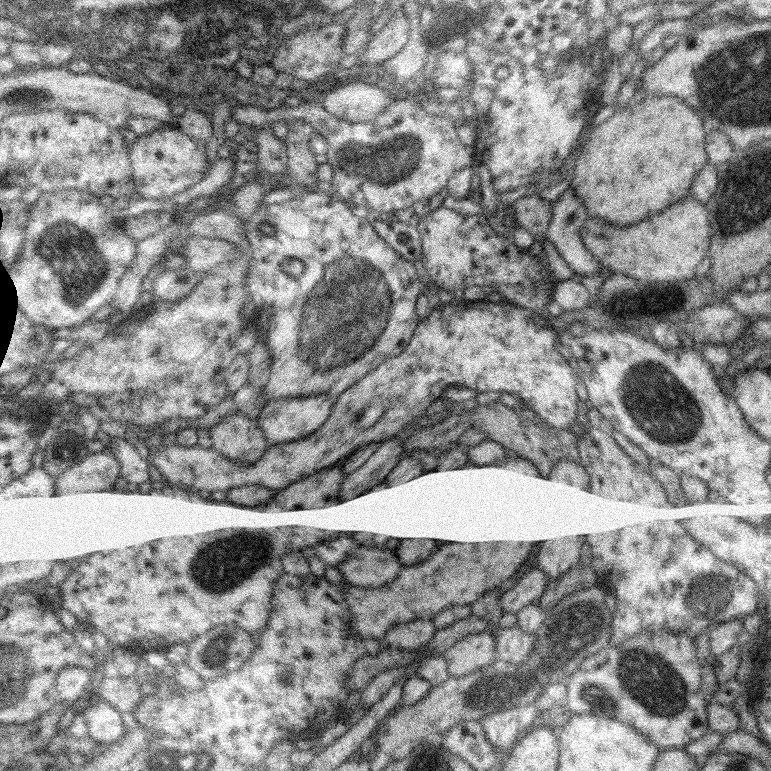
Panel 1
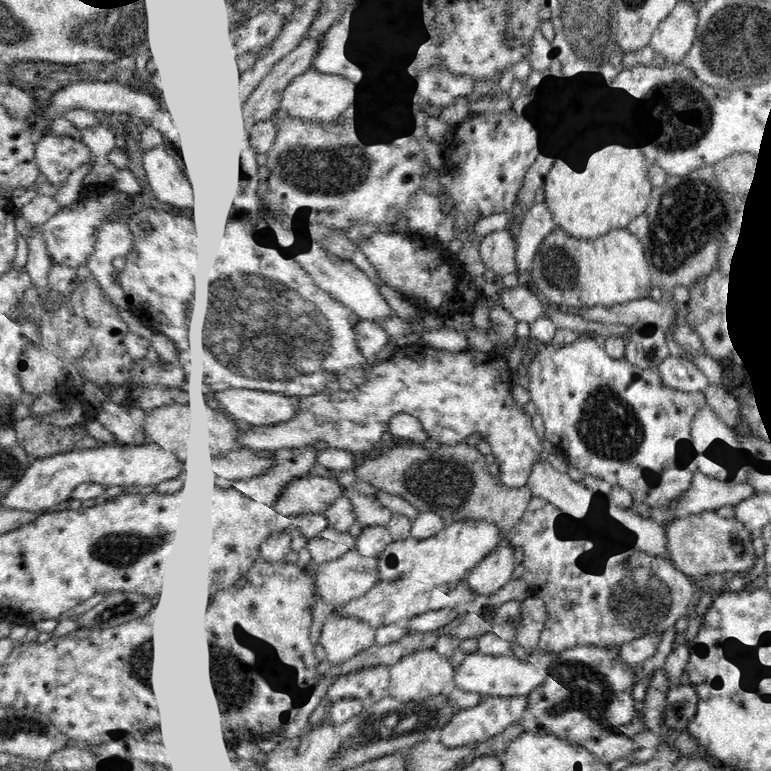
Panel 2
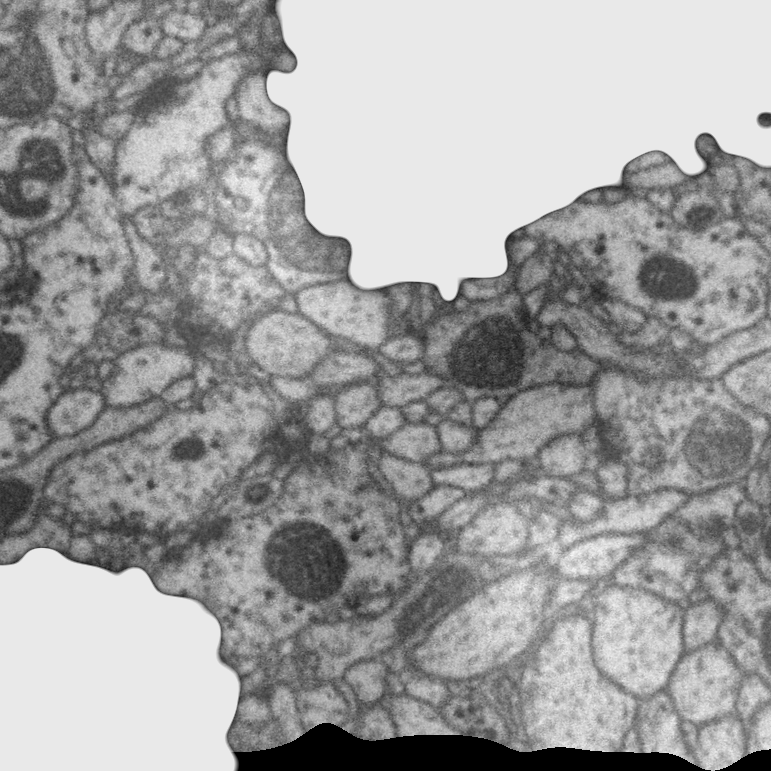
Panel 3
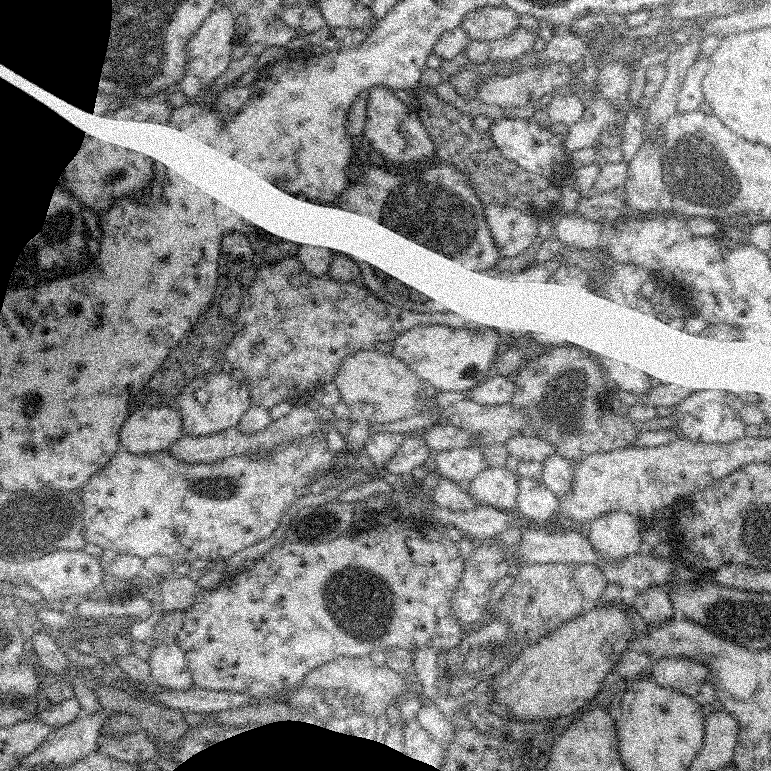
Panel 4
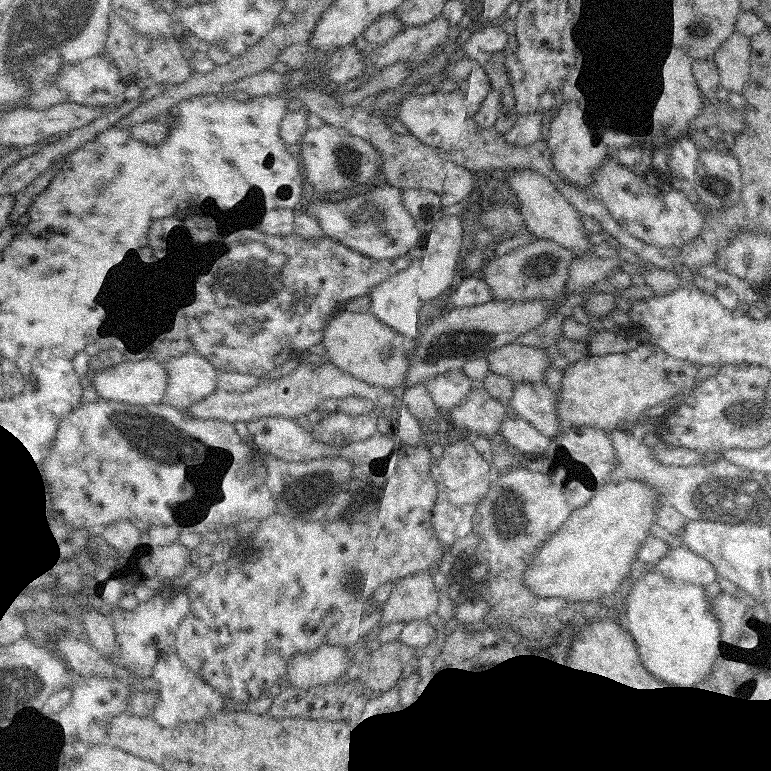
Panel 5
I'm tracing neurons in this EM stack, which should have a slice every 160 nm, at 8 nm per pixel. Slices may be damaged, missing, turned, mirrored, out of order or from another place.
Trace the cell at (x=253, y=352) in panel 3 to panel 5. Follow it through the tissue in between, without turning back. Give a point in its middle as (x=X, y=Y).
(x=361, y=344)

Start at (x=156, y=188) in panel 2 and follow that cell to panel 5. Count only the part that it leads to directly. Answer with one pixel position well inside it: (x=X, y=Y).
(x=337, y=163)

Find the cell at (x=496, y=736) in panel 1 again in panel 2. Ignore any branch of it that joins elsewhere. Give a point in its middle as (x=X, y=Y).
(x=493, y=716)

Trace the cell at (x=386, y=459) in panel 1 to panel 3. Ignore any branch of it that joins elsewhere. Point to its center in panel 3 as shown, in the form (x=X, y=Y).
(x=358, y=402)

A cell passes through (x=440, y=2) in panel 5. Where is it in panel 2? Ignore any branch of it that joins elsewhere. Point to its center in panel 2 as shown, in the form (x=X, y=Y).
(x=315, y=95)

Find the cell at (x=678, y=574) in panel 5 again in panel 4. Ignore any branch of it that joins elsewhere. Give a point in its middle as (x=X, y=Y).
(x=686, y=675)

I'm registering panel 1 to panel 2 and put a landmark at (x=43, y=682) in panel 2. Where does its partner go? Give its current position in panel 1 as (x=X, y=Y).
(x=184, y=720)

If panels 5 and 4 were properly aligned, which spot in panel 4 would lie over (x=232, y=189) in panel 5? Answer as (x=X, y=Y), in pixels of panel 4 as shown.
(x=302, y=167)

